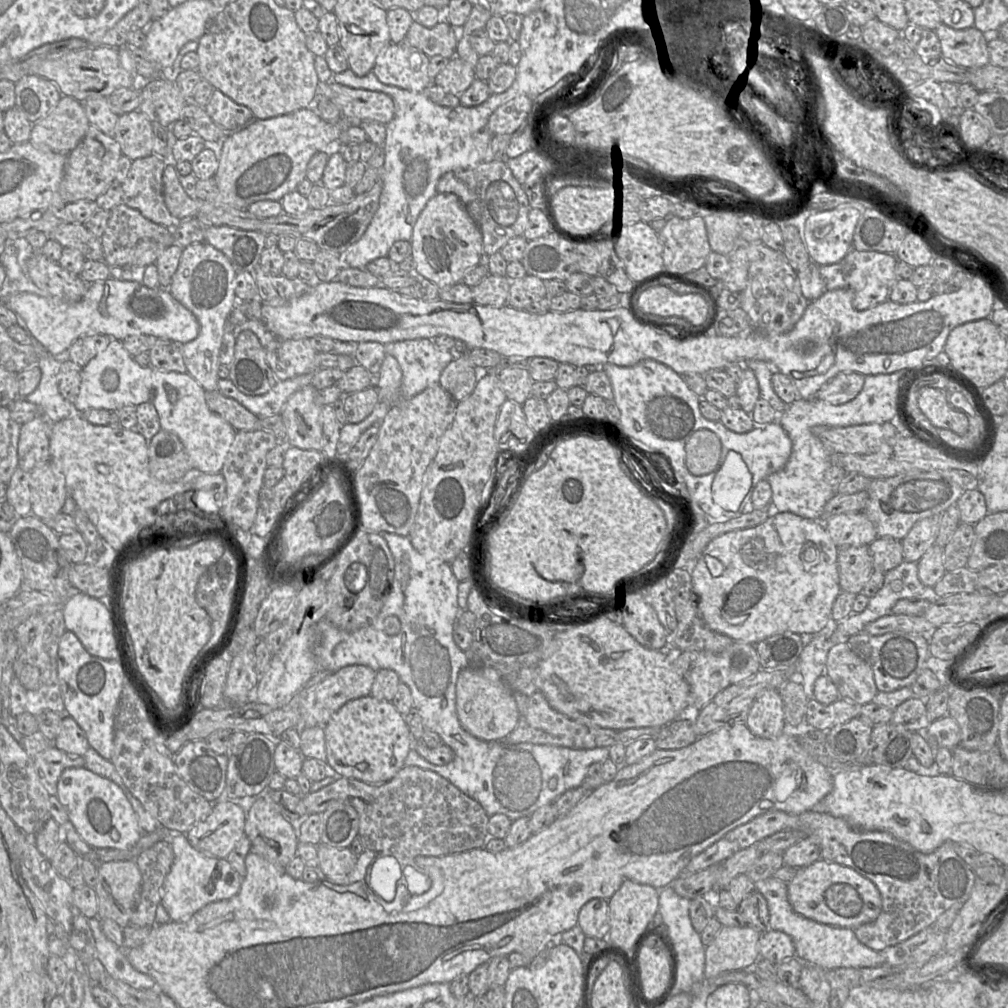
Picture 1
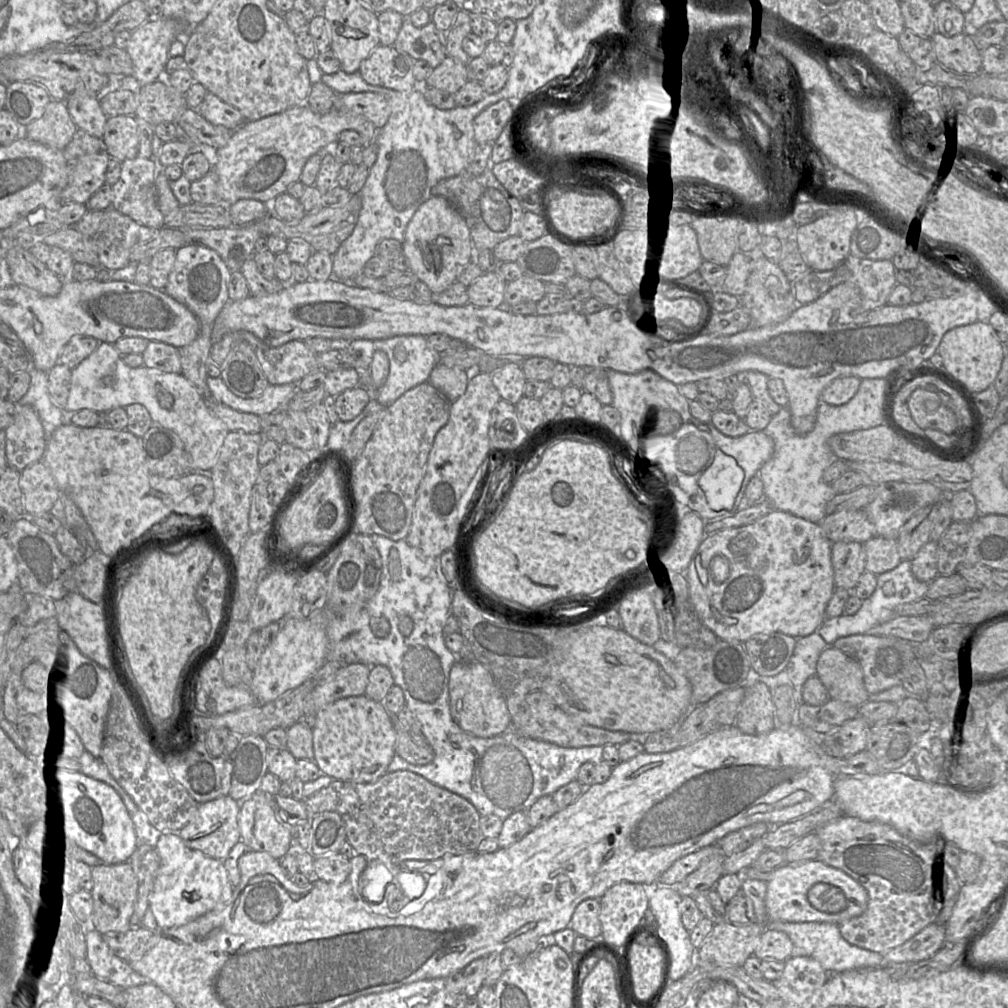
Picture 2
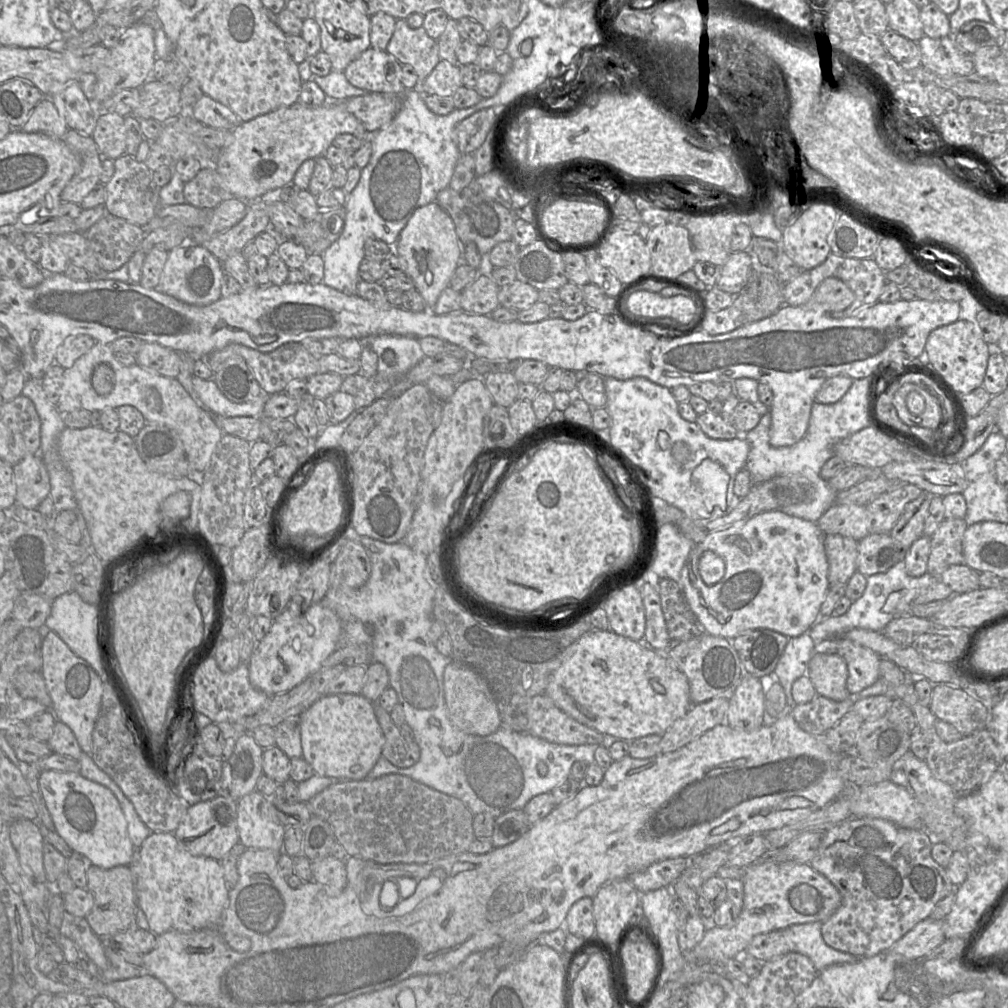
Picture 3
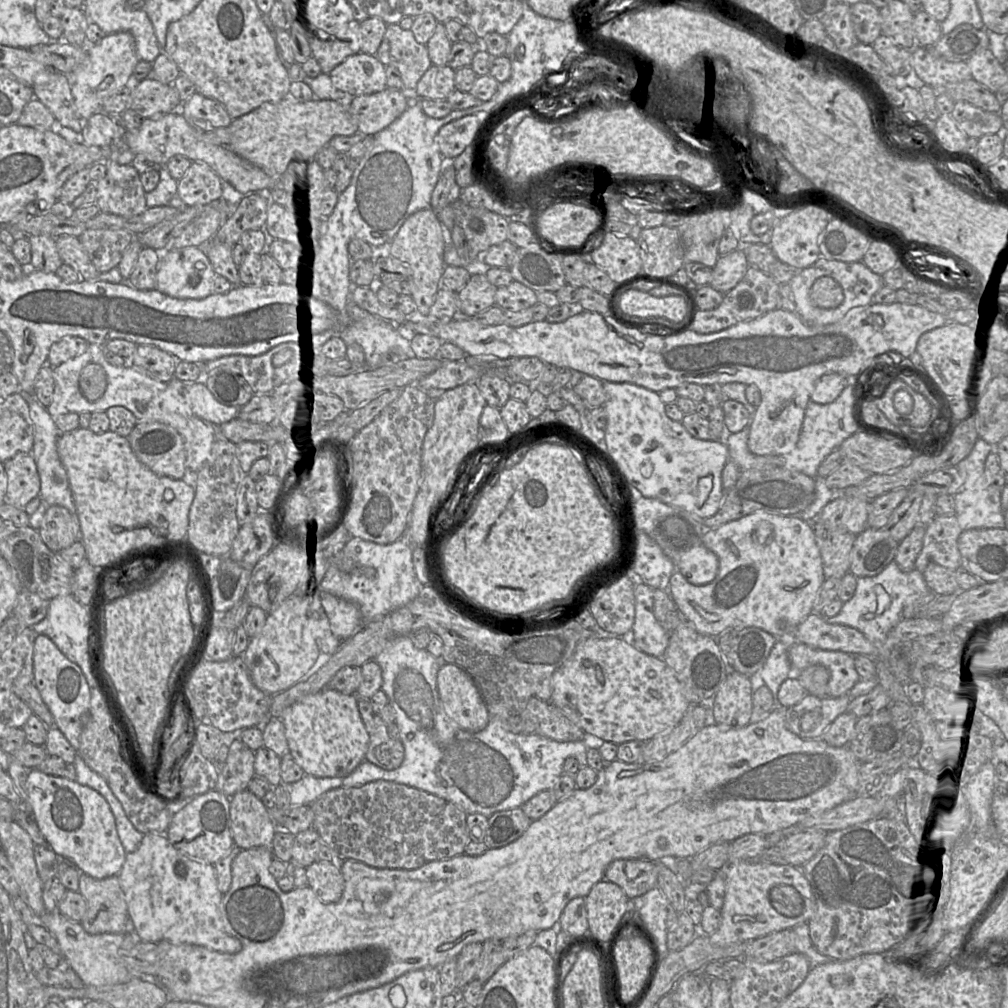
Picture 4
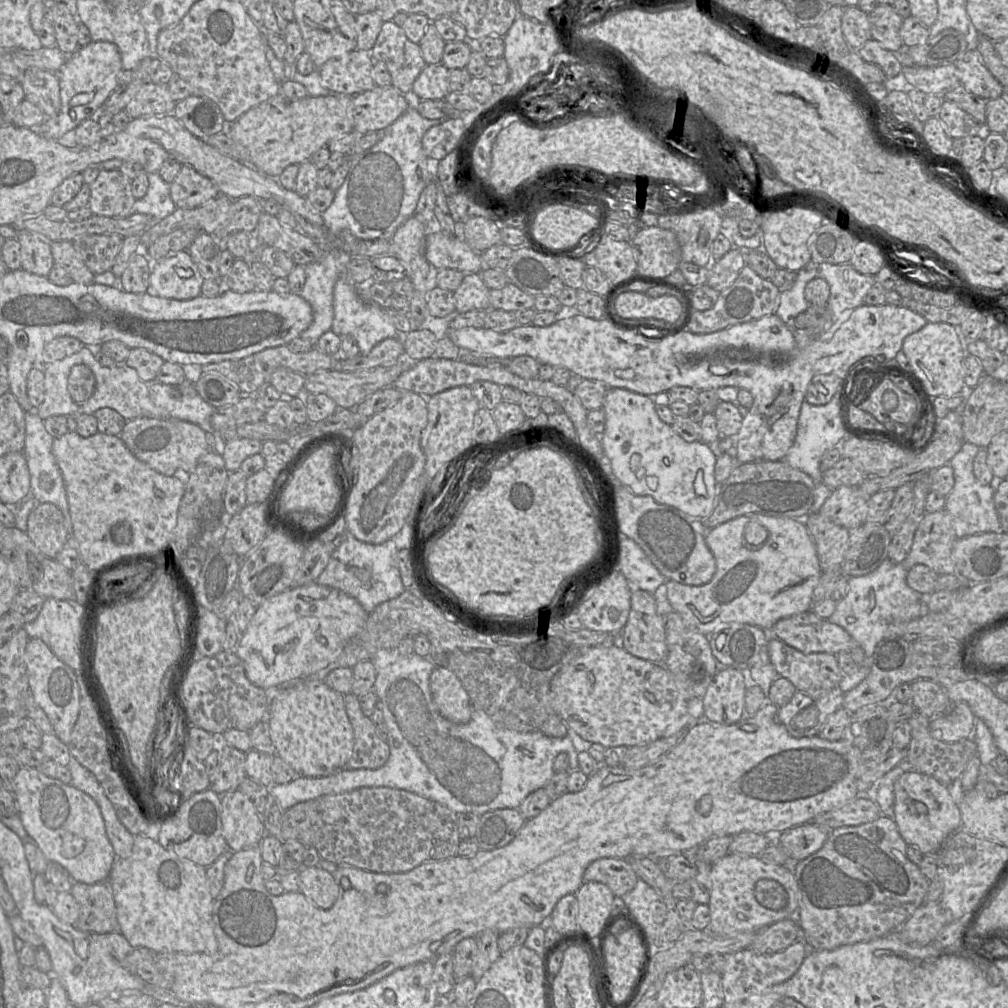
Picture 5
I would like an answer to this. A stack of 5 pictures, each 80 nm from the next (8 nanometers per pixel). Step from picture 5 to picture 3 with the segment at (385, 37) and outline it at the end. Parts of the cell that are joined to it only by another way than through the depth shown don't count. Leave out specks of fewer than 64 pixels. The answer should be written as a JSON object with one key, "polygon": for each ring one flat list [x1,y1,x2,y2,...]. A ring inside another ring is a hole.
{"polygon":[[397,19,396,20,393,35,392,35,385,51,387,53,389,53,390,55,394,56,395,59,400,64,408,64,408,65,412,66,417,77,420,80,420,94,421,94,421,83,432,72,432,70,436,67,436,65,441,61,441,59,439,57,439,47,438,47,437,39,431,38,423,27,420,27,417,29,411,28,407,24,406,19]]}

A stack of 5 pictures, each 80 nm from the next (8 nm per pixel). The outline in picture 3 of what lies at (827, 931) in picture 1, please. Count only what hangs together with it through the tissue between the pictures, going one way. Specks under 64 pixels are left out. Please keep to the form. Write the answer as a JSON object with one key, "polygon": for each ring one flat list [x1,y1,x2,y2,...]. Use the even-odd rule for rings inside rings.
{"polygon":[[810,922,784,928,791,929,792,938,798,939,794,952,808,956,817,971,831,965,854,963,861,959,828,946,822,937,821,924,822,922]]}

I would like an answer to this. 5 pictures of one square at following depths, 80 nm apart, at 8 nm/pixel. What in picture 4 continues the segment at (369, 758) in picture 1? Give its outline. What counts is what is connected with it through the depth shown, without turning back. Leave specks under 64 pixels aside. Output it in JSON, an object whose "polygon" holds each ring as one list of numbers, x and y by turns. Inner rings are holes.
{"polygon":[[325,689,307,695,286,708,281,721,289,746,289,755,305,774,316,777,343,777,363,761,369,745,369,735,361,718,356,695]]}

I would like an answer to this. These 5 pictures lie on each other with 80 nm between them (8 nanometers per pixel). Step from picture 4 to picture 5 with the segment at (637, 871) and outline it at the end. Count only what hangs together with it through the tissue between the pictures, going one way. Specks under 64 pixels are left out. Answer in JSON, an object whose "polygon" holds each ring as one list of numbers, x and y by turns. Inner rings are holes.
{"polygon":[[602,857,591,862,584,871,584,881,597,881,607,885,616,897,631,891,638,875,627,859]]}

